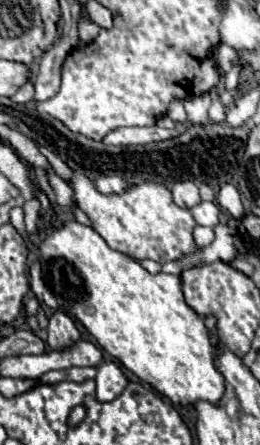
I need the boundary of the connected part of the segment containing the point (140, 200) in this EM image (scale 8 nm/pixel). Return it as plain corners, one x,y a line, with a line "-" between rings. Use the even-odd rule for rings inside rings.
74,171
70,179
74,191
74,203
88,215
92,229
116,251
134,257
136,261
152,259
158,263
168,263
180,259
186,253
194,253
196,245
192,239
192,229
196,227
190,209
182,209
172,201
172,193
154,181
144,181
130,185
124,193
104,195
96,185
84,177
84,173

